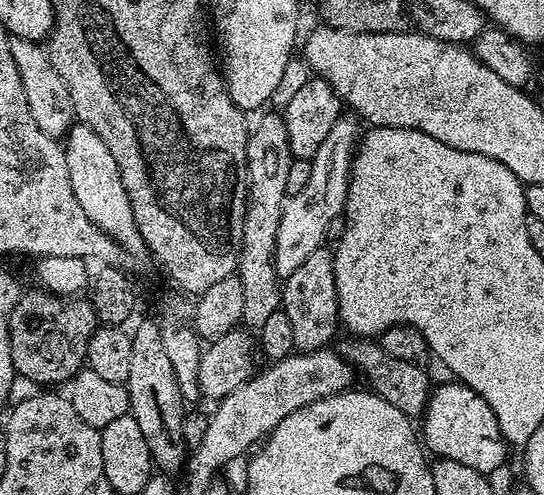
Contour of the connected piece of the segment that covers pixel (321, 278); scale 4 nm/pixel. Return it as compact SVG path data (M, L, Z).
M323 245L295 269L295 273L284 276L281 289L281 310L285 311L291 323L294 348L298 352L320 351L328 348L329 343L339 331L337 314L337 290L335 289L335 269L333 268L333 251Z

